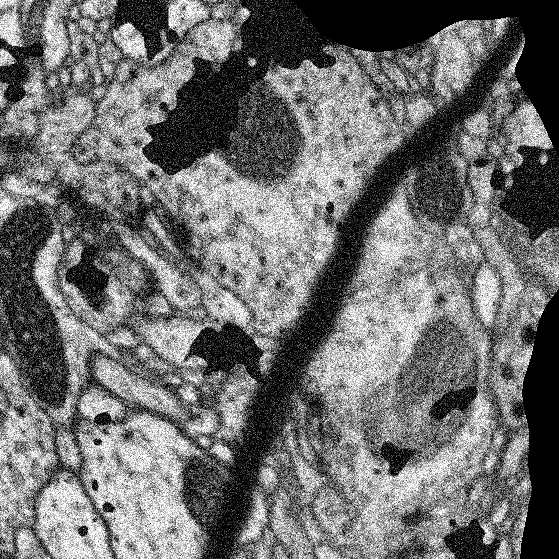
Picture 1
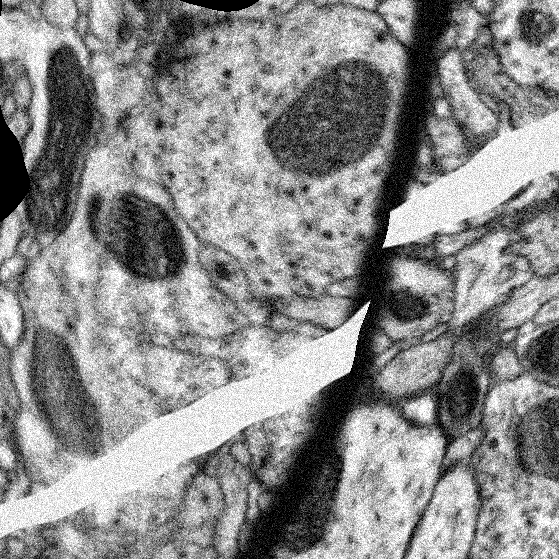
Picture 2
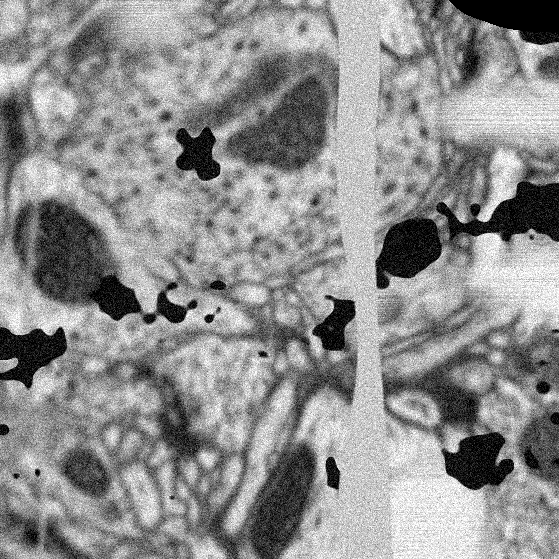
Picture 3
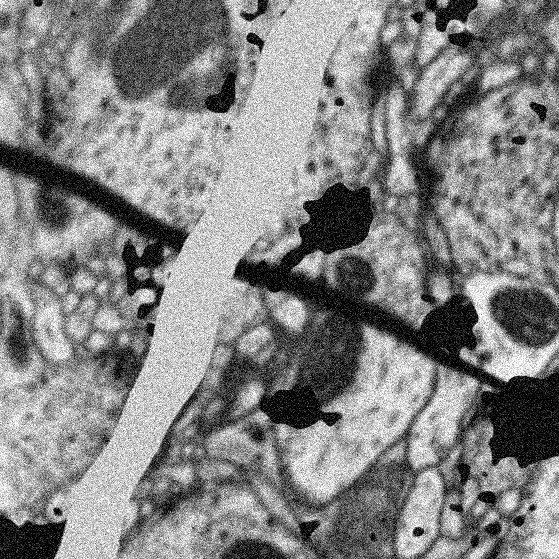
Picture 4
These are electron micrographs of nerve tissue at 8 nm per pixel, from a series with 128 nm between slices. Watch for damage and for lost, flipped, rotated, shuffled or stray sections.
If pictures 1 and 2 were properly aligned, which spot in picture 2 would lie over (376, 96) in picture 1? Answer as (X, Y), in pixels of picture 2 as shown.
(189, 85)

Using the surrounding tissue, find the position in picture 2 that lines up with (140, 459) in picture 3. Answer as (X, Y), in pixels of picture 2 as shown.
(235, 466)

